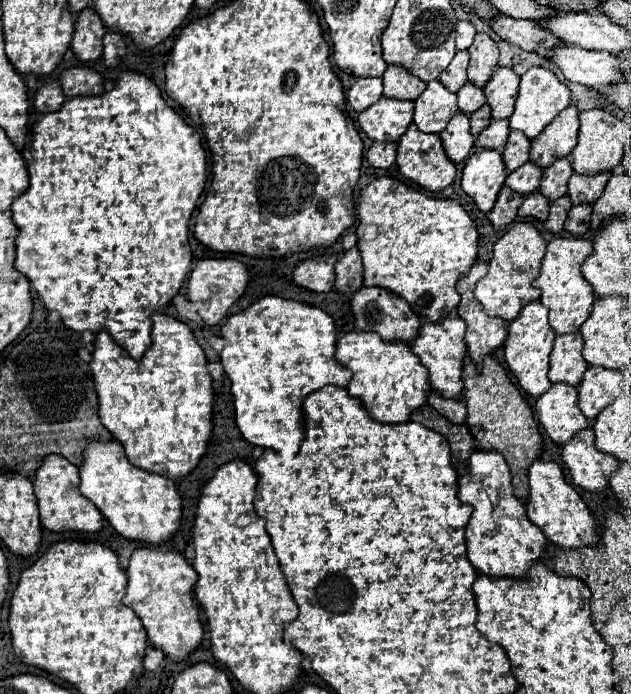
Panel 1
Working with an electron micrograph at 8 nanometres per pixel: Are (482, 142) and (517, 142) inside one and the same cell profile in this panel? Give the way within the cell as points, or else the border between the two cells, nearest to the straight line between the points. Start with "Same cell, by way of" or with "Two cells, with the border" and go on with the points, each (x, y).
Two cells, with the border (502, 152), (506, 147), (508, 136), (510, 135), (511, 130)

